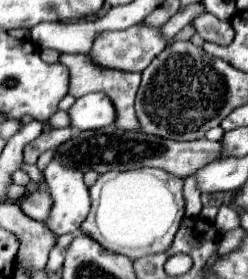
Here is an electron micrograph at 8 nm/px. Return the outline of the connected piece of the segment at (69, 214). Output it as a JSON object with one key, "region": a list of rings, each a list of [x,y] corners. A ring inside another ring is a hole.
{"region":[[[52,160],[44,170],[44,180],[52,196],[52,208],[44,220],[46,228],[56,236],[78,232],[90,210],[90,192],[82,174]]]}

